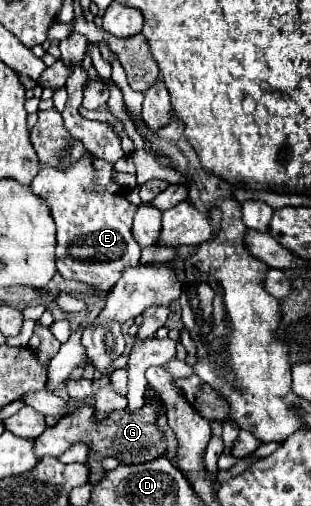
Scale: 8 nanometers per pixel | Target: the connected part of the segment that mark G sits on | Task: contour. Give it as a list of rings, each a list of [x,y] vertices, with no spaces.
[[[146,388],[144,394],[144,406],[128,412],[128,410],[120,410],[120,412],[112,412],[112,416],[106,416],[104,420],[96,420],[94,412],[96,408],[92,404],[80,404],[78,408],[74,408],[70,414],[62,416],[60,422],[52,428],[46,428],[44,434],[40,434],[36,438],[36,456],[60,456],[64,450],[68,450],[72,444],[76,444],[78,440],[84,442],[90,452],[102,456],[102,458],[118,458],[122,464],[146,464],[148,460],[156,460],[156,456],[164,456],[168,446],[166,446],[166,438],[164,434],[158,430],[156,426],[156,418],[160,414],[160,410],[164,408],[164,402],[160,400],[156,388]]]

